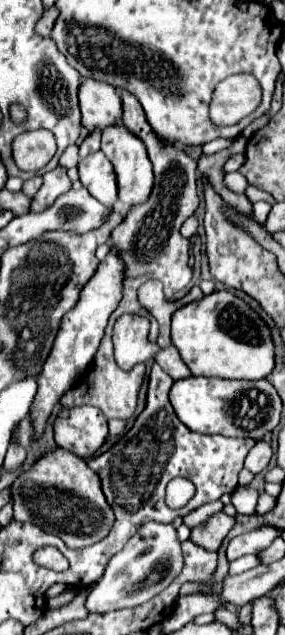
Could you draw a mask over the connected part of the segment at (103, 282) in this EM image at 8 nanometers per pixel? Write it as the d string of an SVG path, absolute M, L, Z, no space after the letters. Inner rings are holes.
M111 250L107 260L103 260L97 268L97 274L87 282L87 286L81 292L81 300L79 304L69 312L69 316L63 318L59 334L55 338L55 344L51 348L49 358L43 364L43 372L37 378L37 394L29 412L31 424L33 424L33 438L39 440L45 432L45 424L55 408L55 404L61 400L61 396L65 392L69 392L69 388L73 388L75 380L87 370L87 366L93 362L95 352L101 344L107 320L111 316L111 312L117 308L119 300L121 300L121 284L123 284L123 266L121 260L117 258L117 254Z

